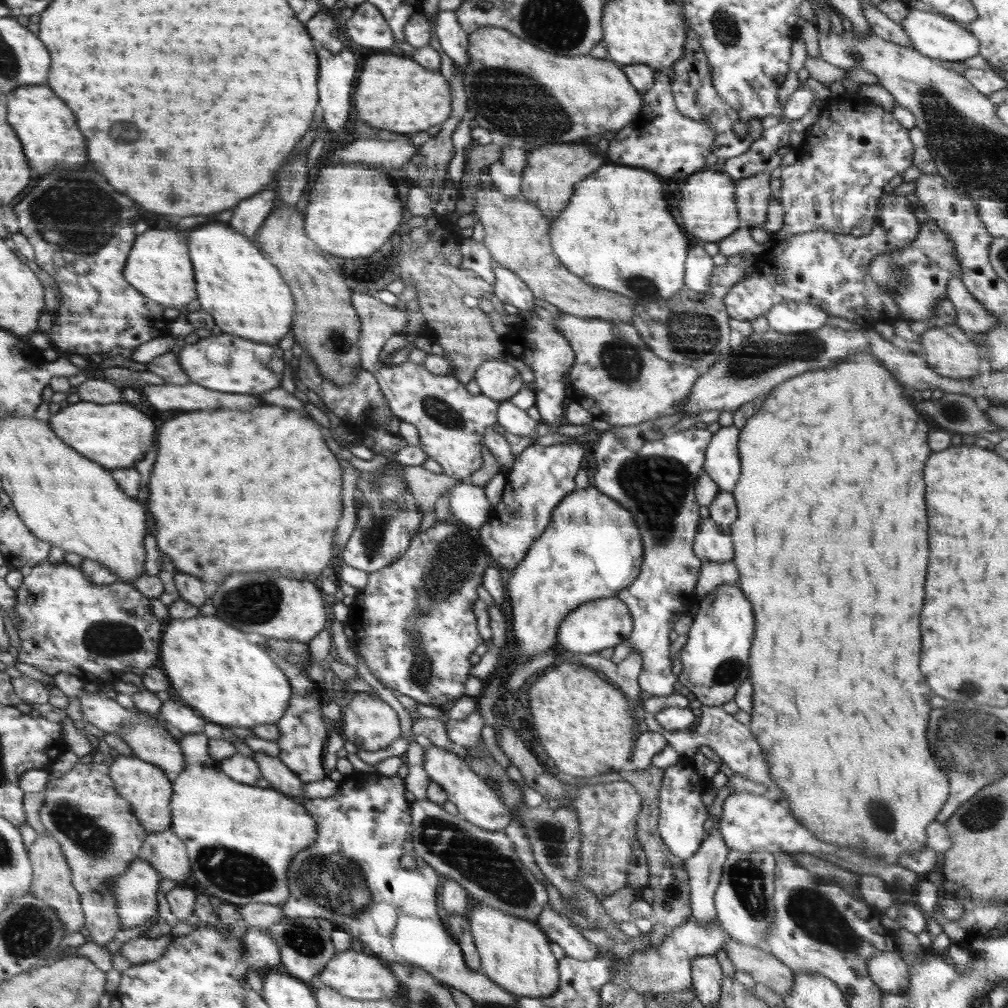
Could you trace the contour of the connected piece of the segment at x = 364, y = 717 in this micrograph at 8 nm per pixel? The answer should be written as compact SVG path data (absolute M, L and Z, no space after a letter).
M357 692L340 718L339 732L345 741L354 743L358 749L375 752L395 743L400 737L400 720L397 713L379 696Z

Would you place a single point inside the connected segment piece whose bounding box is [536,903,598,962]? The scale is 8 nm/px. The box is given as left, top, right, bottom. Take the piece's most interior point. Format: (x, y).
(563, 931)

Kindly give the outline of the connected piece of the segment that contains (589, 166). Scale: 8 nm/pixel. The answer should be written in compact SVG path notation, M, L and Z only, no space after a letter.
M588 142L558 143L531 149L526 160L526 166L522 170L522 186L520 195L527 197L537 208L554 220L560 212L570 203L575 188L592 172L598 171L604 164L604 156L590 148Z

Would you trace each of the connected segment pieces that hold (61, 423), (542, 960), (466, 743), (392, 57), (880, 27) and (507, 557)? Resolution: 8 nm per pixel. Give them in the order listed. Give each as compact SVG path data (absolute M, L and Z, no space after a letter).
M80 400L78 404L64 408L58 416L53 416L50 424L72 448L111 470L129 469L140 464L156 446L158 434L158 426L148 414L122 402L94 404Z
M472 901L468 919L480 955L480 972L517 997L549 997L559 990L561 974L559 970L556 970L556 958L552 956L548 938L542 934L538 926L534 926L534 922L524 922L522 917L516 920L516 916L512 913L504 912L503 909L484 903L484 901Z
M472 712L464 720L448 720L445 724L445 730L448 732L448 738L451 742L458 744L466 749L478 747L482 740L482 728L484 720L479 712Z
M395 50L382 52L369 56L363 65L359 78L356 78L352 94L352 104L364 122L374 128L384 128L402 135L414 135L422 130L428 130L430 126L444 123L450 118L450 104L454 97L450 96L450 86L446 78L440 74L440 70L424 68L419 61L405 56Z
M862 2L859 10L864 14L868 26L872 28L872 34L883 37L884 40L892 41L894 44L914 48L914 46L910 44L912 40L908 40L908 34L902 30L901 25L882 13L877 6L864 4L864 2Z
M538 442L528 446L515 460L515 466L506 474L506 490L501 501L493 506L491 519L484 531L475 536L484 541L491 552L495 566L508 576L524 560L532 543L550 524L552 513L558 503L575 490L574 477L581 469L586 446L580 442L542 446Z

